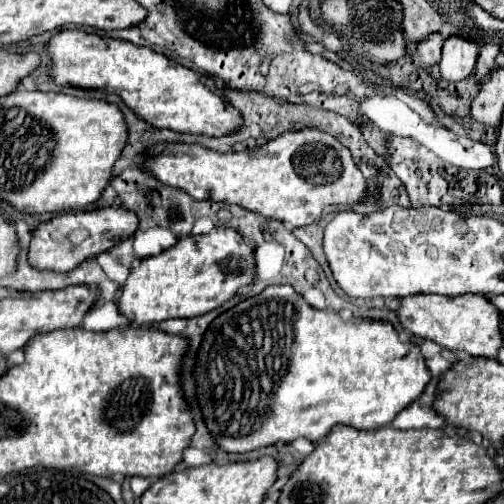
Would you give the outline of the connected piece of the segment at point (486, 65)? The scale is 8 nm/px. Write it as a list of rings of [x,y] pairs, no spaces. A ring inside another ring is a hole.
[[[485,44],[481,50],[479,50],[479,58],[477,58],[477,66],[475,66],[475,80],[481,82],[491,70],[493,70],[493,60],[495,56],[499,54],[499,46],[495,44]]]

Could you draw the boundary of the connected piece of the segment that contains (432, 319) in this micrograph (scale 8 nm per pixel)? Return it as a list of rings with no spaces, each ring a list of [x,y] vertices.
[[[415,294],[415,298],[397,298],[399,308],[395,310],[397,318],[401,320],[401,326],[413,332],[419,338],[433,340],[435,344],[453,350],[453,352],[467,352],[471,356],[487,356],[487,358],[497,358],[497,350],[503,346],[501,338],[501,312],[487,302],[485,296],[481,294],[461,294],[459,298],[443,298],[441,294]]]

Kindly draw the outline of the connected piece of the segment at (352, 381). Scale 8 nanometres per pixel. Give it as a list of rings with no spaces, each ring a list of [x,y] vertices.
[[[287,284],[267,286],[261,294],[221,312],[203,334],[193,376],[203,422],[215,444],[225,452],[251,452],[295,438],[317,442],[335,424],[347,424],[357,430],[383,428],[391,424],[399,410],[419,398],[431,378],[419,346],[401,342],[391,324],[369,318],[341,322],[337,312],[311,308]]]

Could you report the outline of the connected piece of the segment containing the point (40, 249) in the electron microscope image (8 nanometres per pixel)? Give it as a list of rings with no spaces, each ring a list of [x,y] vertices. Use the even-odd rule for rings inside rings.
[[[109,206],[101,210],[87,210],[87,212],[67,212],[59,214],[47,222],[41,222],[33,234],[29,244],[29,262],[37,270],[55,270],[55,272],[69,272],[79,266],[83,260],[93,258],[101,252],[107,252],[121,240],[129,238],[137,230],[137,216],[121,206]]]

